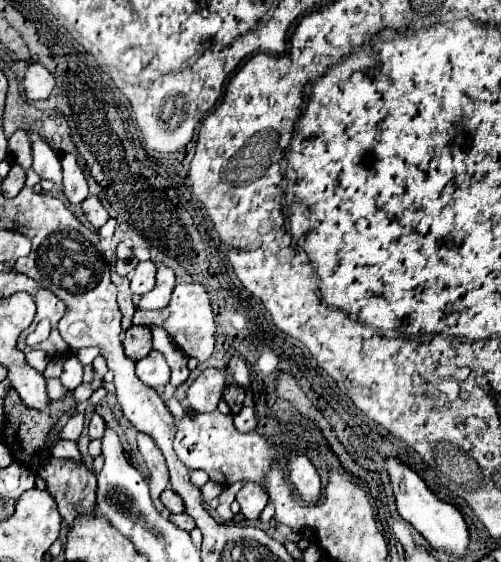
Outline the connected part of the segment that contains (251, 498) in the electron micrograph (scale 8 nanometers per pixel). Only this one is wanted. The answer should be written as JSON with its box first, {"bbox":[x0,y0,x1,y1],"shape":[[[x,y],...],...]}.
{"bbox":[236,483,266,521],"shape":[[[246,483],[238,495],[236,501],[240,503],[240,511],[248,521],[260,519],[262,509],[266,507],[266,491],[258,483]]]}

